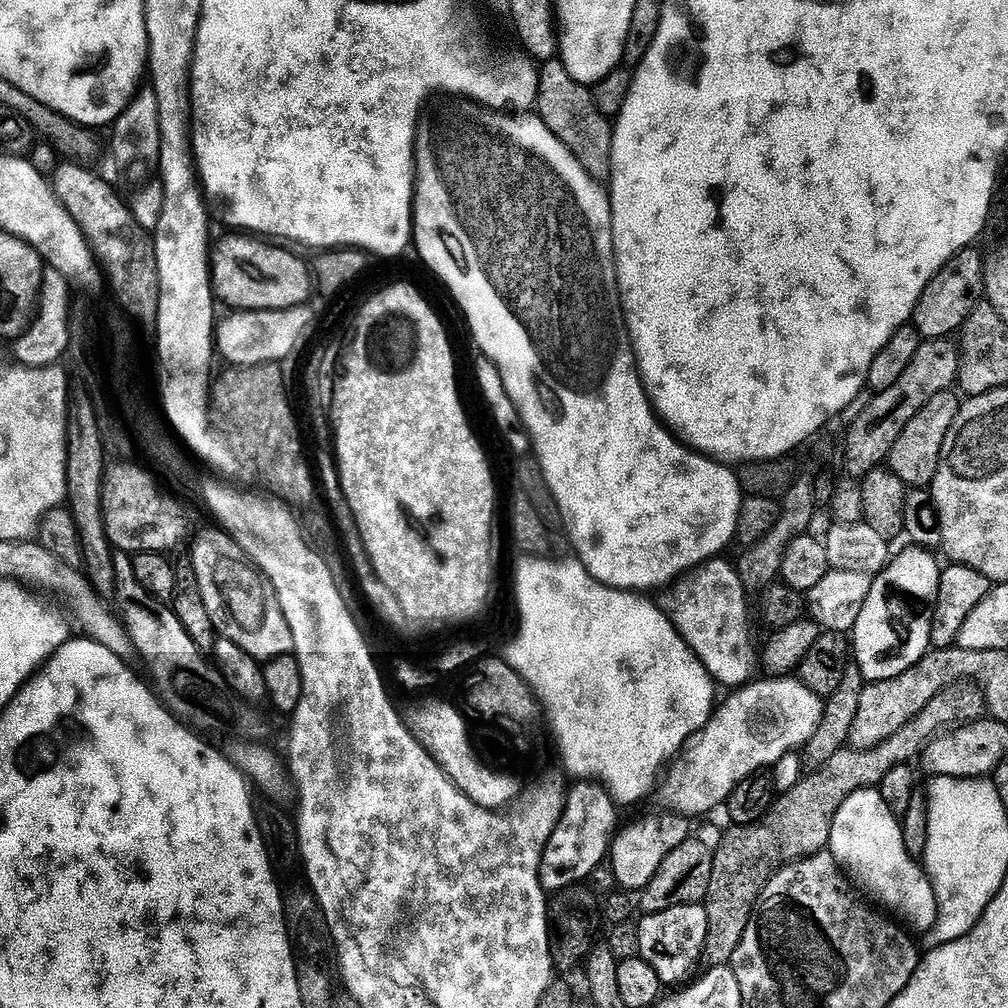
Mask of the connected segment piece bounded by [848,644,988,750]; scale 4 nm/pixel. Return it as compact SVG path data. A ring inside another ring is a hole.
M957 644L949 648L929 649L914 666L896 678L882 682L870 682L859 689L856 699L854 720L848 730L848 744L853 750L870 750L898 732L902 726L915 718L928 701L955 680L969 679L968 656L988 656L986 651L972 651Z

